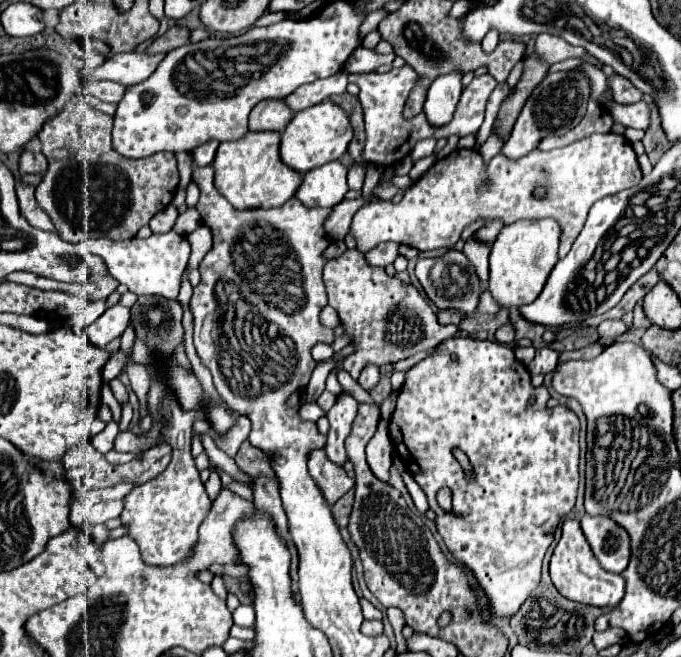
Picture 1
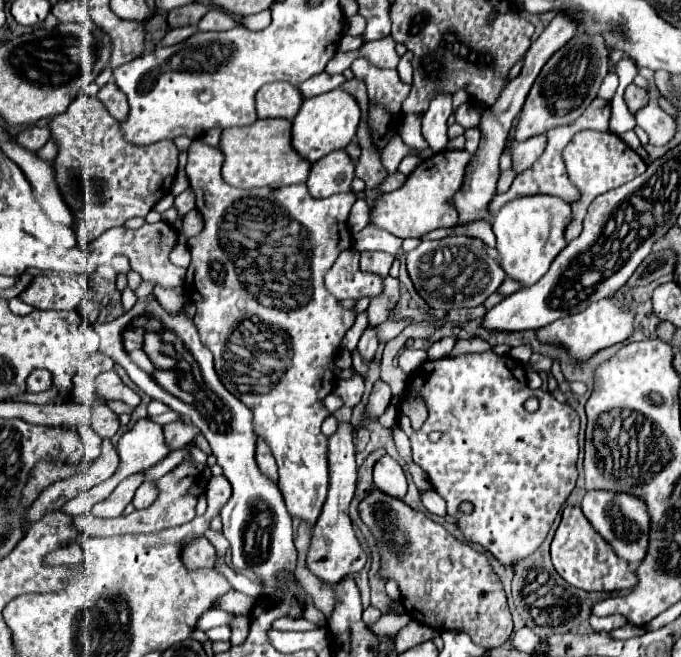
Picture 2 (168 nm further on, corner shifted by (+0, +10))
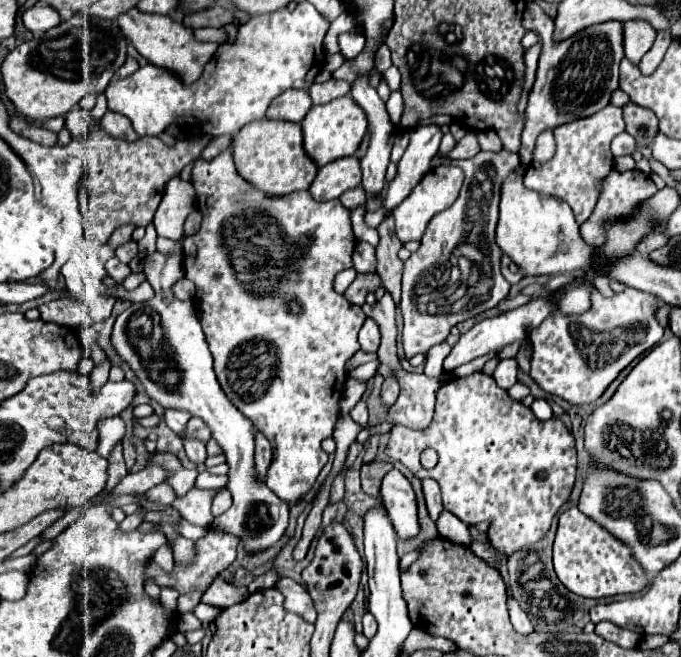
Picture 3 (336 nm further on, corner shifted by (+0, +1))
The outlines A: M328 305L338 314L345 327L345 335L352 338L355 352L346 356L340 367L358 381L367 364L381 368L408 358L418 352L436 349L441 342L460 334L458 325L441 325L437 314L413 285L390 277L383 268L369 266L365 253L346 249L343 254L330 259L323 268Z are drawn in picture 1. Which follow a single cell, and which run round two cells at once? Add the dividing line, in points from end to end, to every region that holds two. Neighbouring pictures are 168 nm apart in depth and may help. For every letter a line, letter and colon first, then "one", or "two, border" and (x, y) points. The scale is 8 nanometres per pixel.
A: one

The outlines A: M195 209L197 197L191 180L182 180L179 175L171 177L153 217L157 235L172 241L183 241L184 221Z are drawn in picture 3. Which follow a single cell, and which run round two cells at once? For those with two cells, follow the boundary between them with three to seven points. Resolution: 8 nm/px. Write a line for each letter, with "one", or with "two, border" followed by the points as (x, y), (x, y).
A: one

